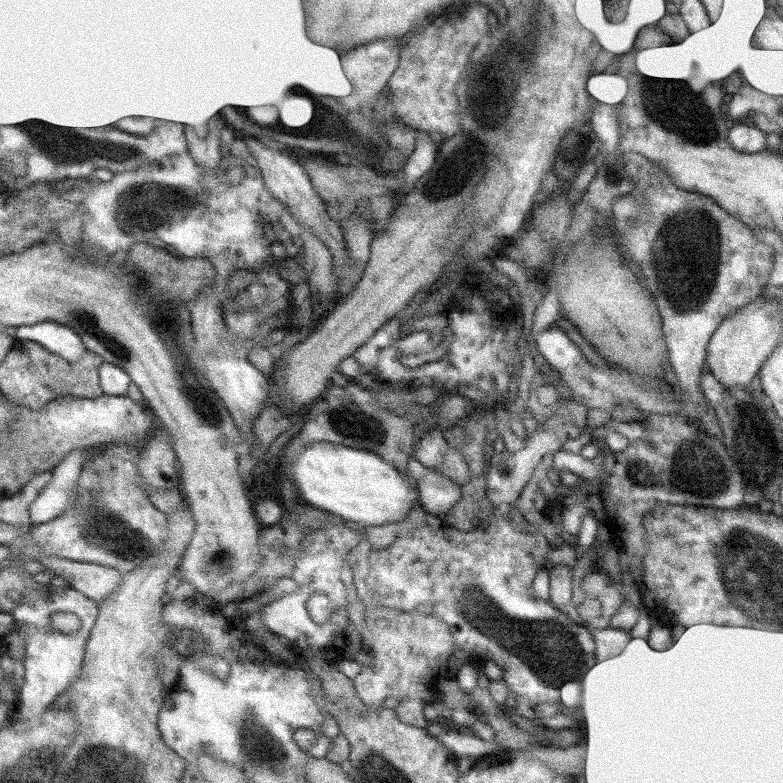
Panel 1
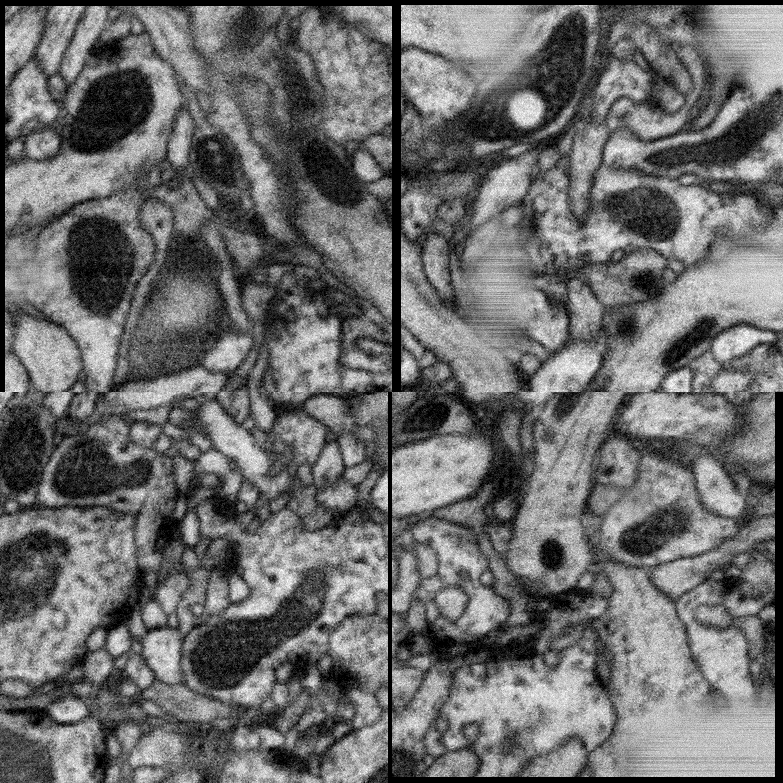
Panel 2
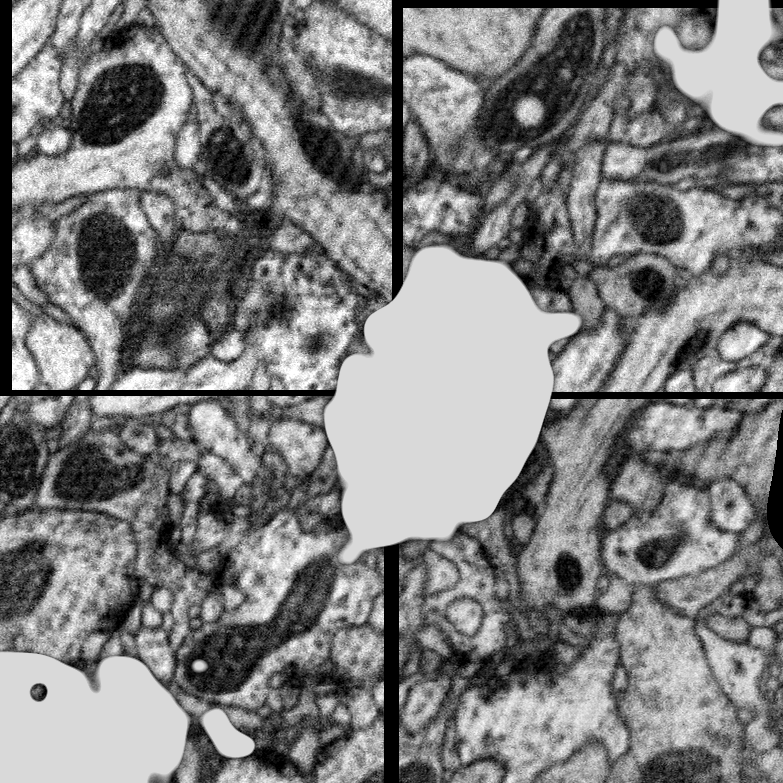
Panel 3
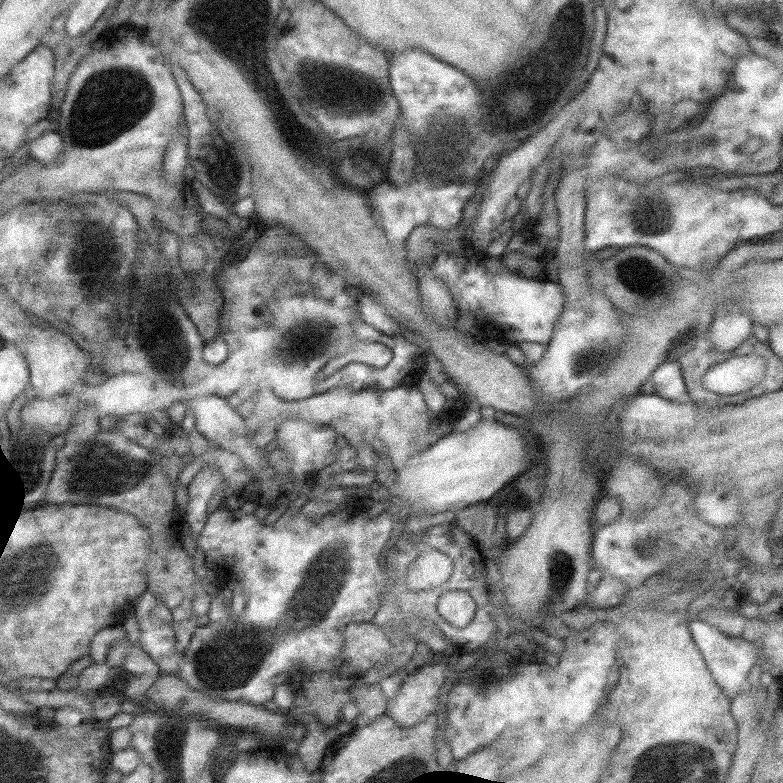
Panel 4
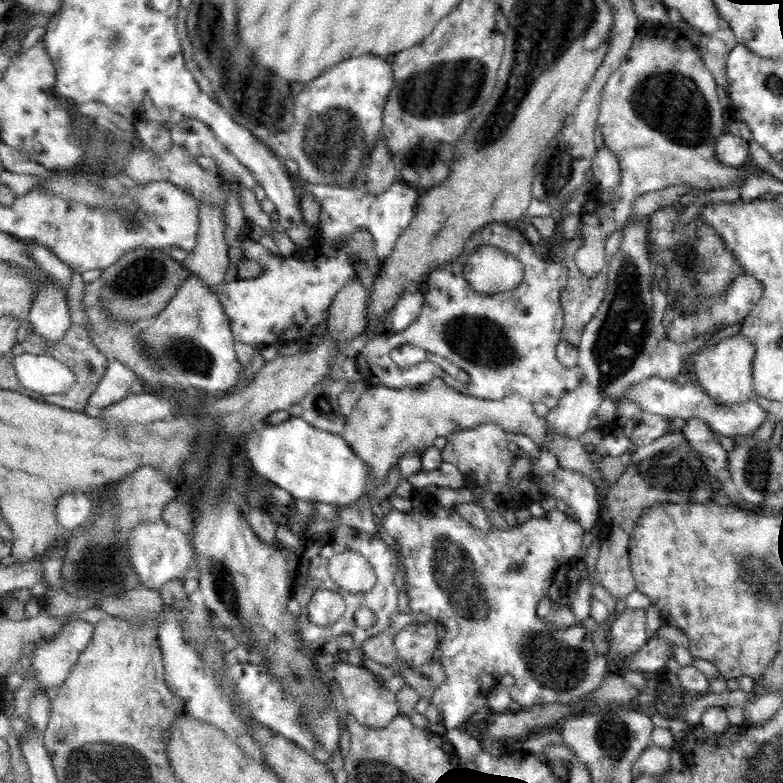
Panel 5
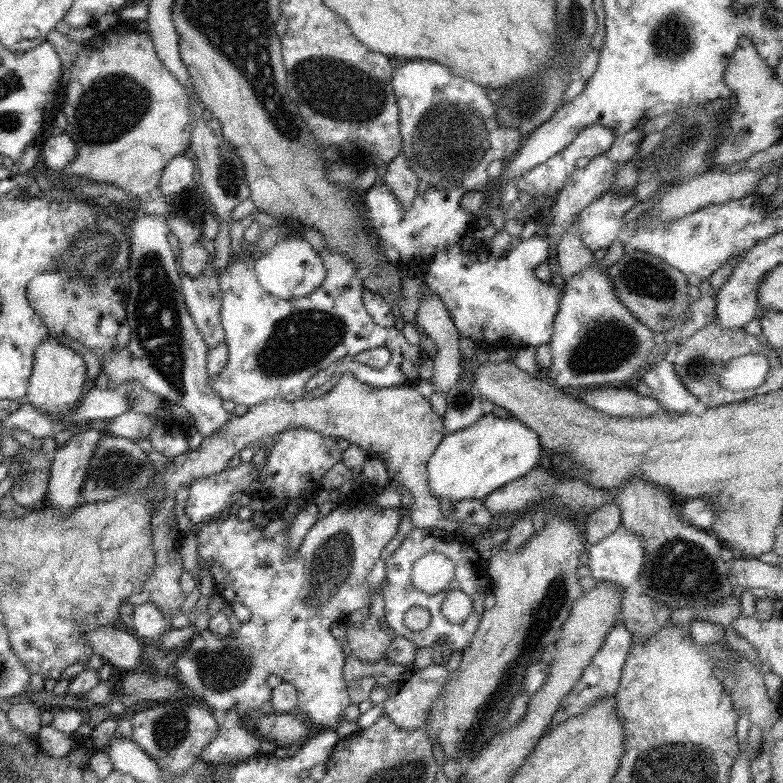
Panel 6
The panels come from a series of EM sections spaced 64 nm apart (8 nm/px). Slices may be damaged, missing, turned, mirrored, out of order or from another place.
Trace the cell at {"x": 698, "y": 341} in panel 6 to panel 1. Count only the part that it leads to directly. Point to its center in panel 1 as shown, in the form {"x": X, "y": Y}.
{"x": 29, "y": 377}

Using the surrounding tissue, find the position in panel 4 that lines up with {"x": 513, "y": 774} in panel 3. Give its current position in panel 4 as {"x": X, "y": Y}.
{"x": 506, "y": 767}

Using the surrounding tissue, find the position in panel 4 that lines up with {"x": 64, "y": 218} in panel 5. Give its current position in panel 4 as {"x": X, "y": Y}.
{"x": 718, "y": 218}

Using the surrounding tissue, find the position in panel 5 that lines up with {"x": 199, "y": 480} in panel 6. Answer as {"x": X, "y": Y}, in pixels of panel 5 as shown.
{"x": 583, "y": 480}

